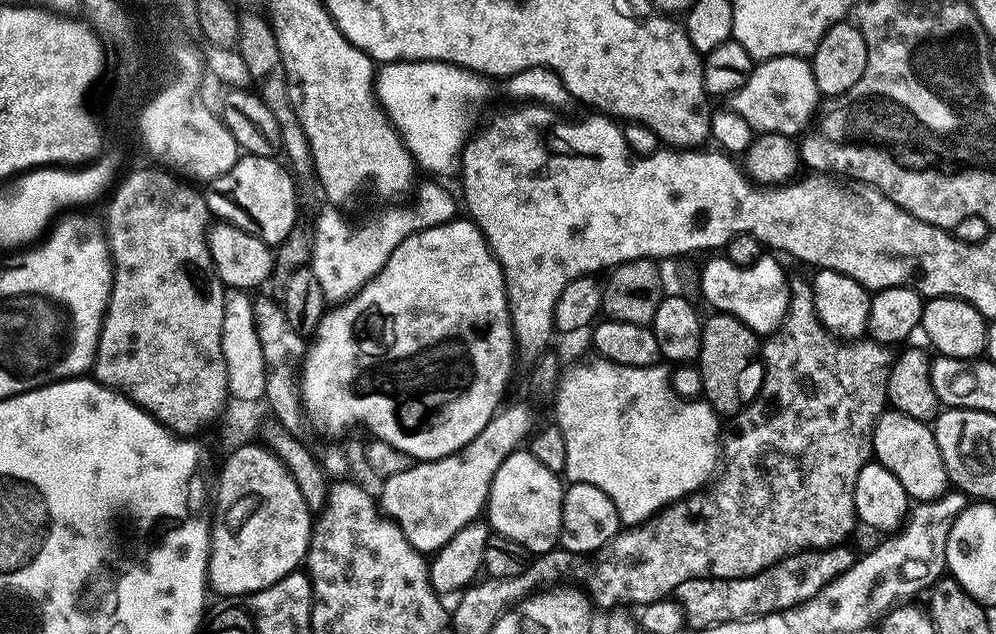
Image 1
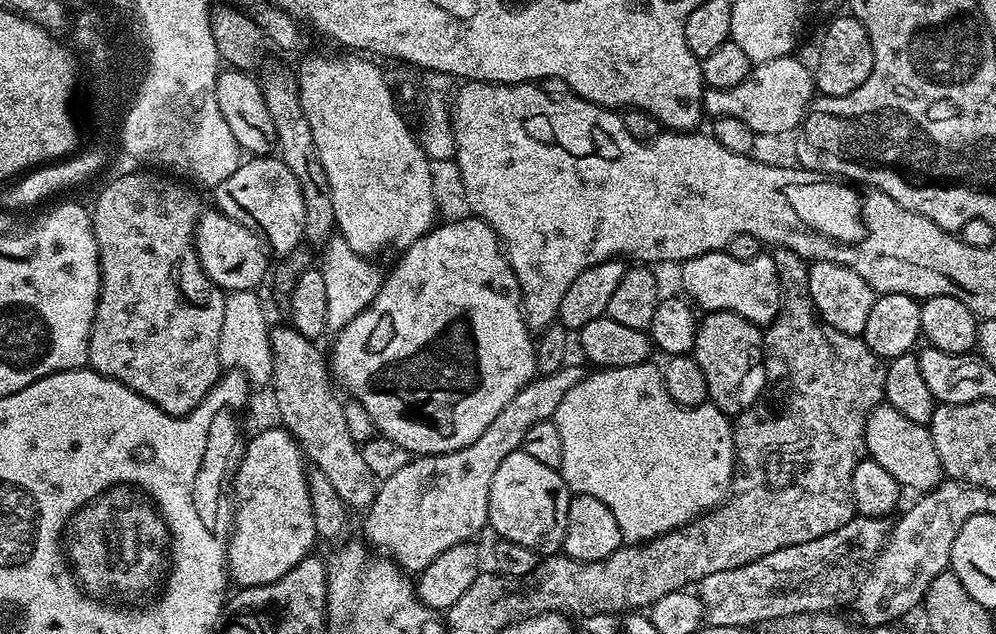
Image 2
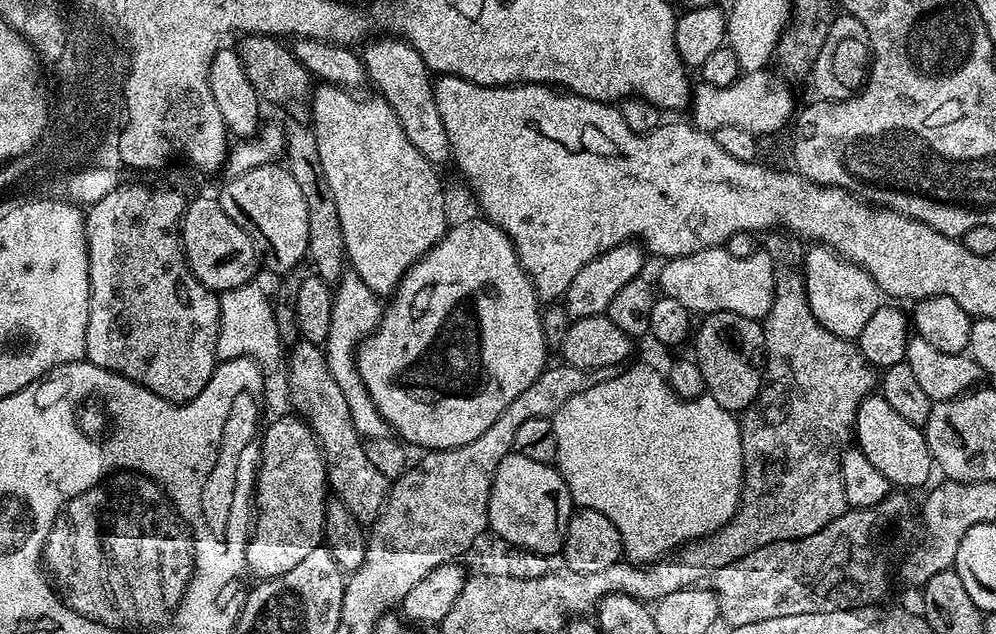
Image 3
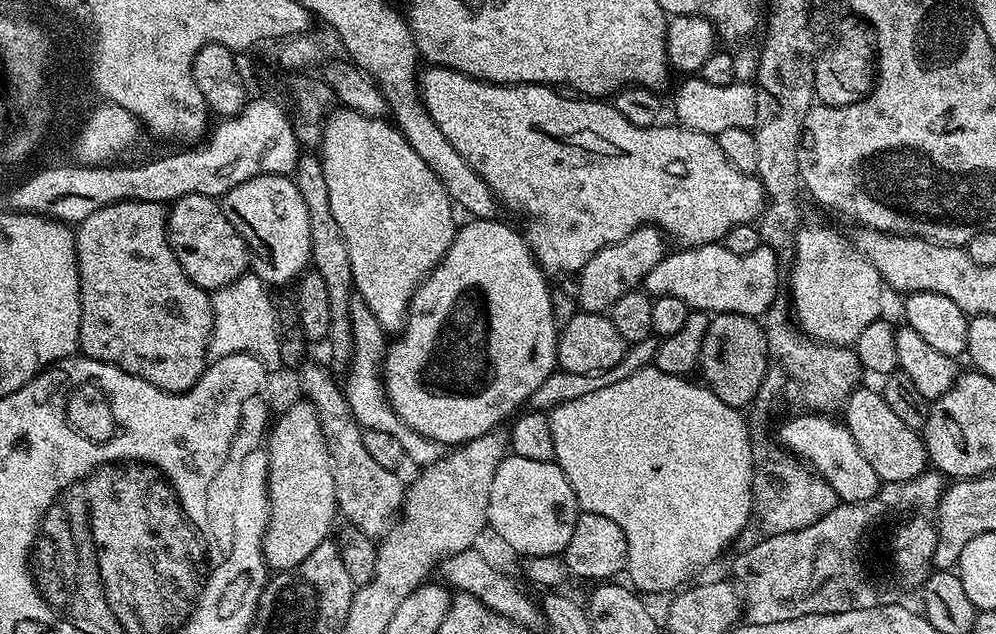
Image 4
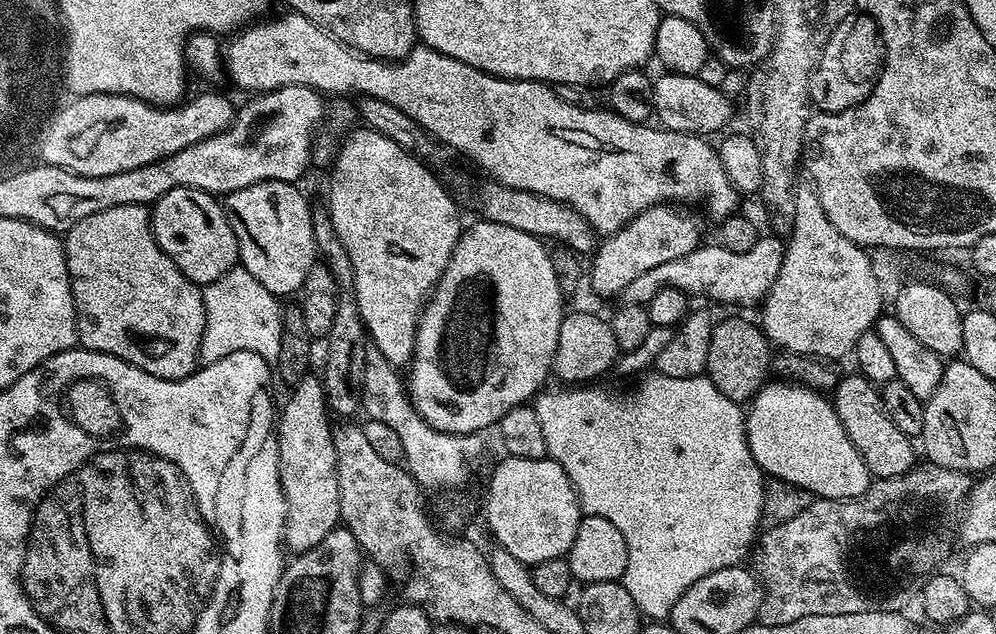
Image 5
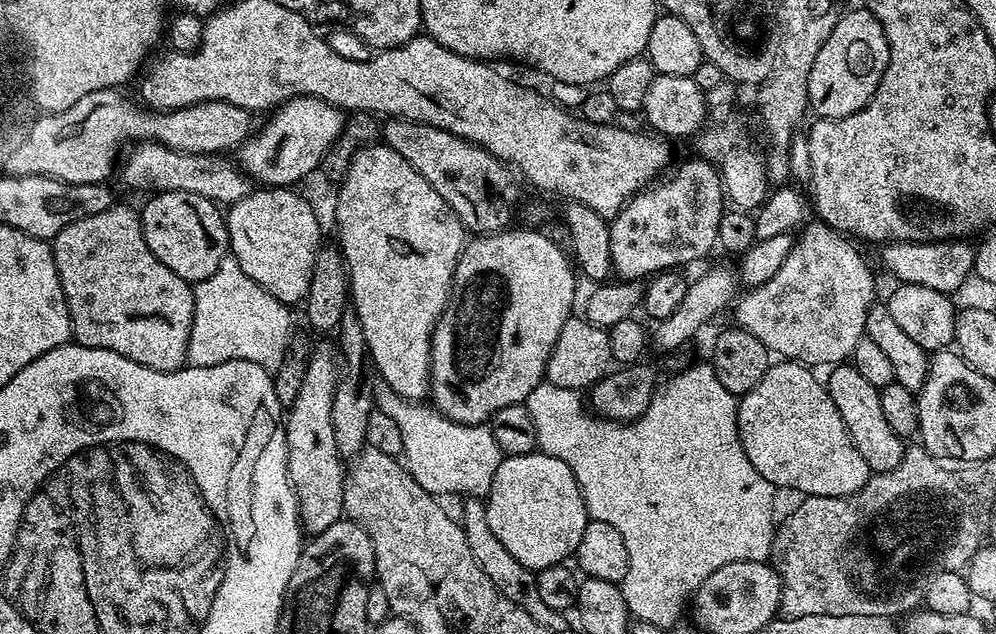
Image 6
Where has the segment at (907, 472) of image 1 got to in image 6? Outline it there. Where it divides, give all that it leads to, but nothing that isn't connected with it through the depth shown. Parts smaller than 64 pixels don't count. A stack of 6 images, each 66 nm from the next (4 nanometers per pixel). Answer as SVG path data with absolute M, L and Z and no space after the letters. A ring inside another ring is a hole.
M851 362L835 365L832 372L826 376L826 387L834 406L838 406L838 414L842 414L842 422L846 422L846 430L858 450L862 459L866 462L869 473L889 472L898 466L898 462L904 460L905 441L890 425L886 423L886 417L882 415L882 402L880 401L880 389L870 386L862 374Z

